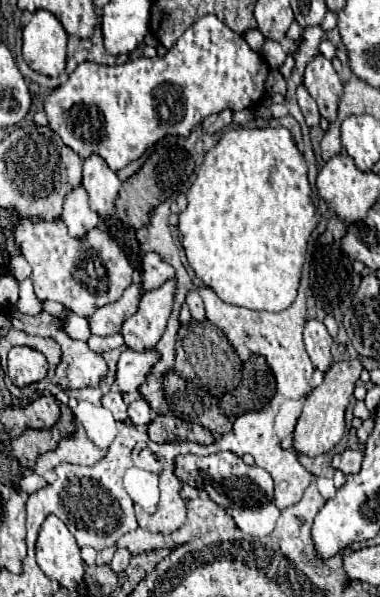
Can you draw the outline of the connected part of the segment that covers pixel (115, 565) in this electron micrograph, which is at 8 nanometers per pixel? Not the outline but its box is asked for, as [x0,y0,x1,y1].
[111,547,131,573]

